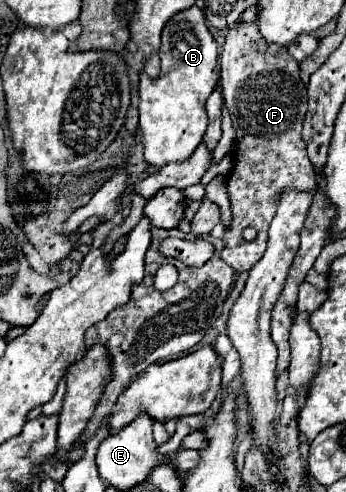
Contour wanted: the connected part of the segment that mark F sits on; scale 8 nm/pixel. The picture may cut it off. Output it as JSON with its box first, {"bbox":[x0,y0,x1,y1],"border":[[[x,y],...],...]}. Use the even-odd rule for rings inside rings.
{"bbox":[220,23,316,272],"border":[[[236,23],[228,31],[220,69],[224,103],[238,135],[234,167],[228,177],[232,229],[224,233],[226,247],[222,259],[236,272],[244,272],[252,269],[266,250],[268,229],[276,215],[280,193],[286,187],[300,191],[316,187],[316,173],[300,137],[308,97],[306,85],[298,75],[298,63],[288,55],[286,47],[268,43],[256,23]],[[246,227],[258,231],[256,241],[248,243],[242,239]]]}

